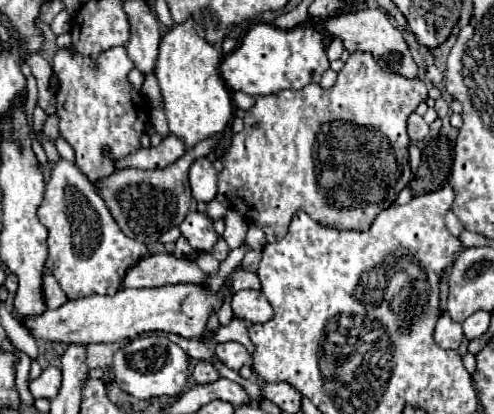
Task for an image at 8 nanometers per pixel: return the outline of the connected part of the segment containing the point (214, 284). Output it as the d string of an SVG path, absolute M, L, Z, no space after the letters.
M242 243L238 249L232 249L230 255L228 255L228 259L220 263L218 273L212 273L212 275L206 275L192 259L176 259L172 253L146 255L146 257L142 257L142 261L138 261L138 263L126 273L122 285L124 285L126 289L144 289L144 287L154 289L154 287L164 287L164 285L180 285L180 283L186 283L186 285L204 287L206 291L210 291L212 295L216 295L216 293L222 289L222 285L224 285L226 277L230 275L230 271L240 265L240 261L242 261L242 257L246 255L246 251L248 251L248 245L246 245L246 243Z

